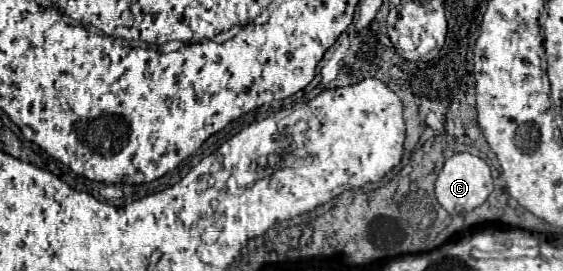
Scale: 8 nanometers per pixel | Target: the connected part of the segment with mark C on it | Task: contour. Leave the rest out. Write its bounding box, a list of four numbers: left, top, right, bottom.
[435,153,493,215]

